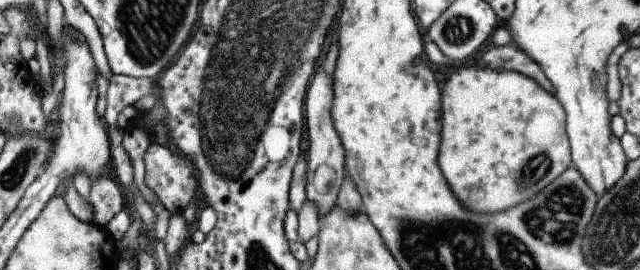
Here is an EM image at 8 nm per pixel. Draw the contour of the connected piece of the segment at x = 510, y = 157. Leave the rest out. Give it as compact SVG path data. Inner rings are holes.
M477 65L457 69L449 75L441 91L441 141L437 165L447 187L467 211L497 213L533 197L573 165L565 135L565 113L555 91L545 91L533 79L513 71L493 71Z

